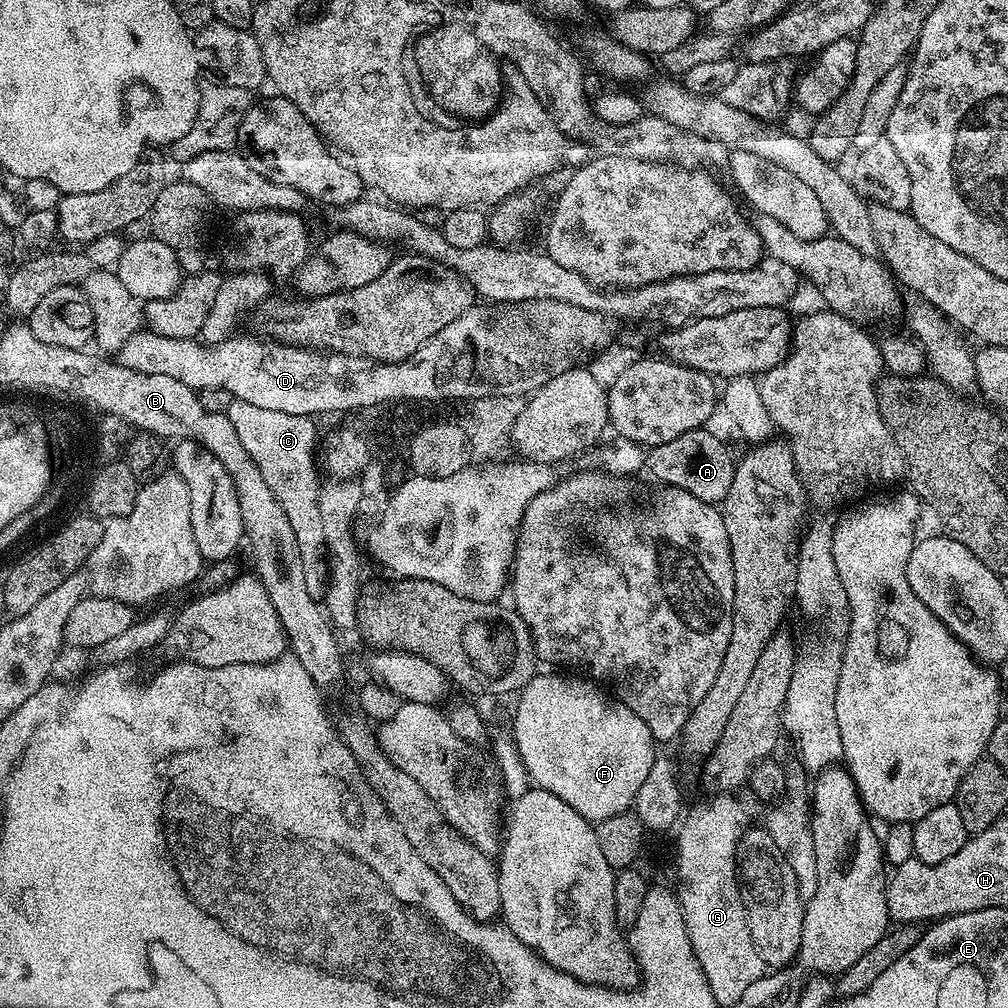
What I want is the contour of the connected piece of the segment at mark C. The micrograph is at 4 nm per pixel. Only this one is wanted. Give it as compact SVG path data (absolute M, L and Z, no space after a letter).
M233 400L228 407L227 413L231 425L238 433L238 440L250 454L252 461L262 471L262 478L266 481L266 486L274 494L275 500L279 502L283 510L286 511L286 518L293 527L294 538L297 539L299 557L302 563L302 574L305 575L306 592L314 601L323 603L328 590L328 563L326 561L325 533L323 533L323 519L321 519L318 496L320 489L320 479L316 472L318 468L318 458L314 456L316 448L316 426L315 419L310 416L296 416L279 413L276 410L259 409L250 402Z

